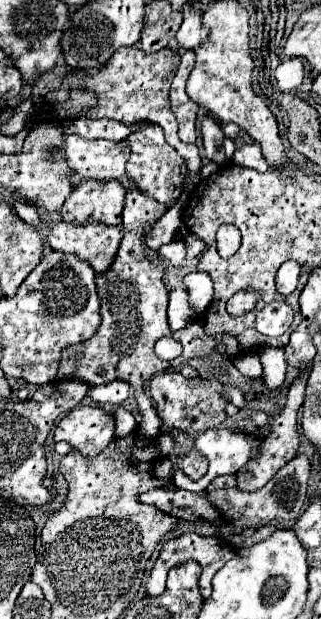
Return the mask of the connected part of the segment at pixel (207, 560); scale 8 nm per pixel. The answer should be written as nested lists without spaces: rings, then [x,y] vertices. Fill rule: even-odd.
[[[181,534],[181,536],[177,536],[177,538],[171,538],[171,540],[167,540],[167,542],[163,544],[161,554],[157,556],[157,560],[155,560],[155,564],[153,564],[151,572],[149,572],[149,580],[147,580],[147,584],[145,584],[145,590],[147,590],[149,596],[159,596],[159,594],[165,590],[167,572],[169,572],[173,566],[181,564],[181,562],[195,560],[195,562],[199,562],[201,568],[203,568],[203,572],[201,572],[201,580],[199,580],[199,588],[201,588],[201,596],[203,596],[203,600],[207,600],[209,594],[211,594],[211,576],[213,576],[213,574],[215,574],[215,572],[217,572],[217,570],[219,570],[229,558],[233,558],[233,554],[235,554],[235,550],[233,550],[227,542],[223,542],[221,538],[215,538],[215,536]]]

